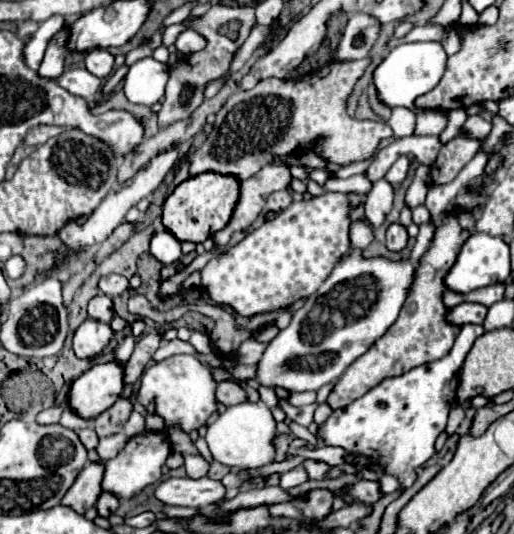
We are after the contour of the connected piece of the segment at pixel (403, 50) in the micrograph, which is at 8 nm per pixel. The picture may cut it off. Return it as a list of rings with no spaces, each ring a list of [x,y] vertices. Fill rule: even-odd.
[[[415,42],[415,44],[395,46],[373,72],[373,84],[377,90],[379,102],[383,102],[389,108],[413,106],[415,98],[427,94],[429,90],[433,90],[439,84],[439,80],[445,72],[445,60],[447,60],[447,56],[445,56],[441,42]]]

